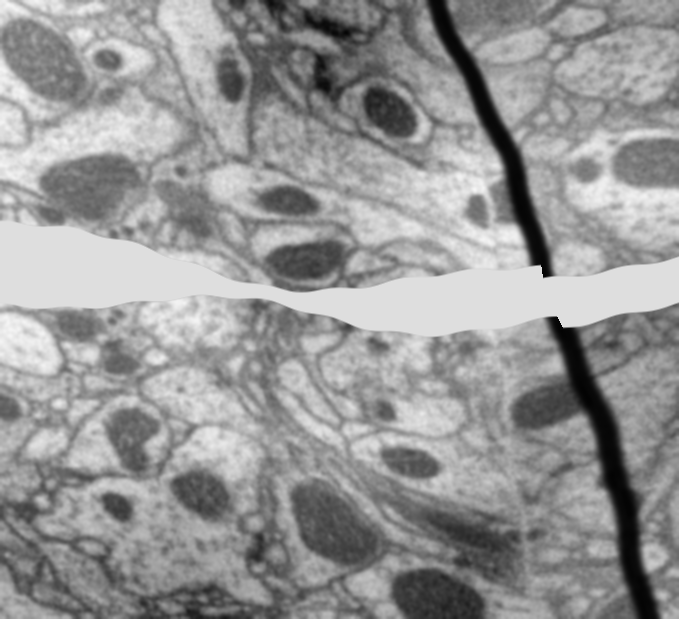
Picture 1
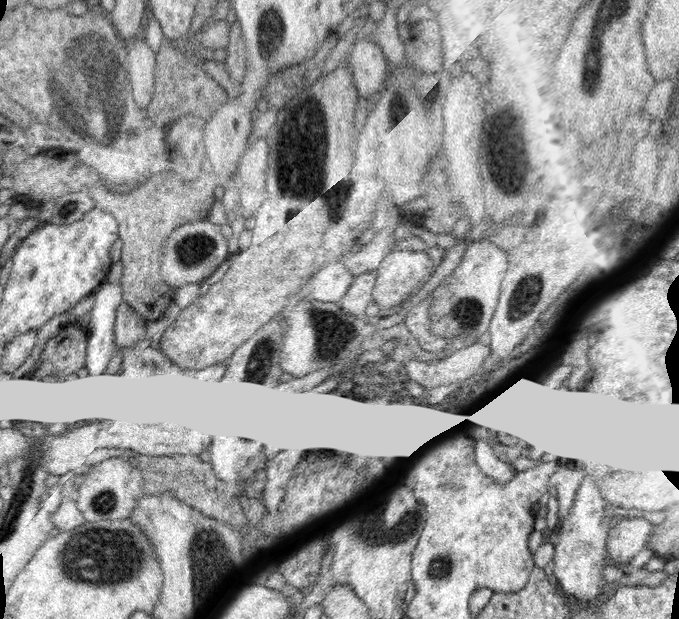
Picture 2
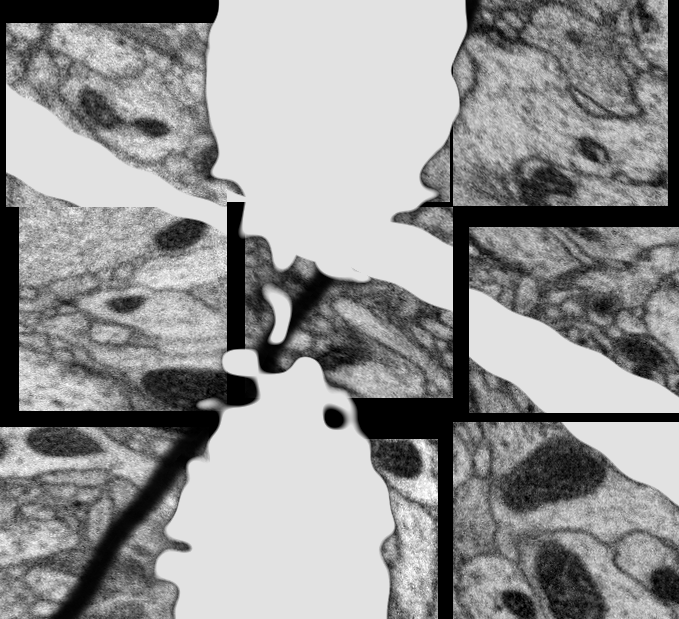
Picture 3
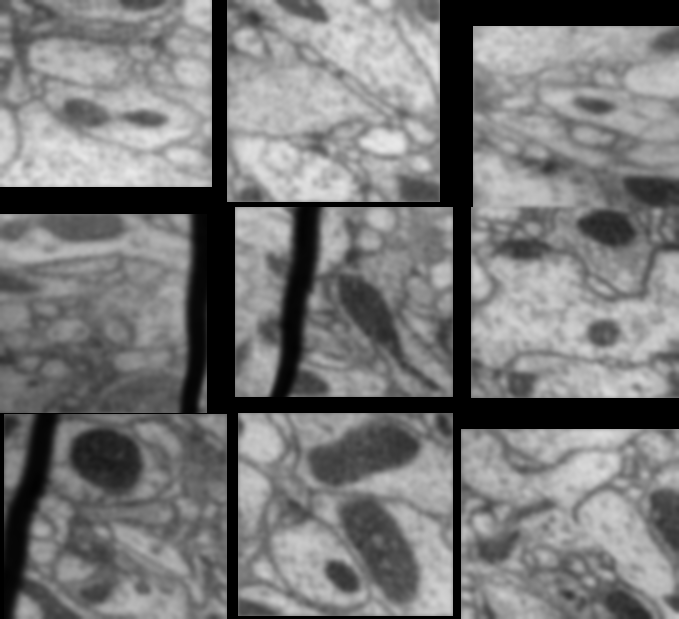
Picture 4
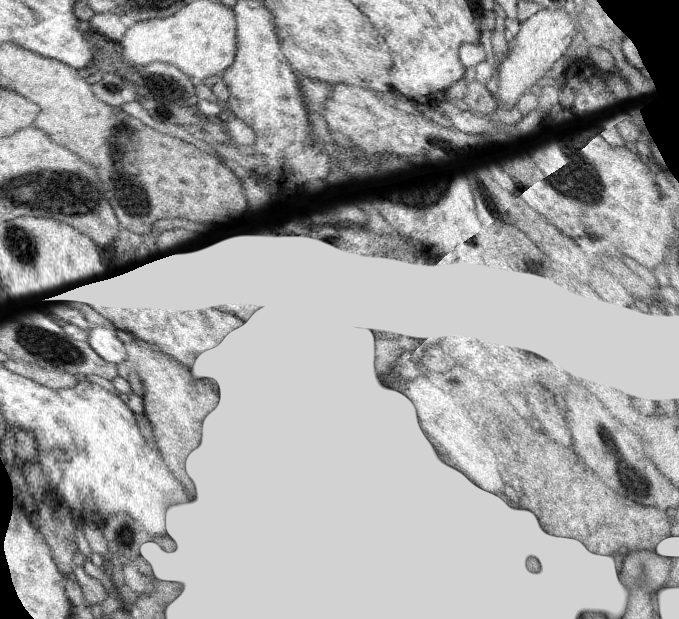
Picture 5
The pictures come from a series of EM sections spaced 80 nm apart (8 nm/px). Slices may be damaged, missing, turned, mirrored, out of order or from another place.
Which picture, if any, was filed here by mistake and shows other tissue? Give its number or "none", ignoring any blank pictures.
none

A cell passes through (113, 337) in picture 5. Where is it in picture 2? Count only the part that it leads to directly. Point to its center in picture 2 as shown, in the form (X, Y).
(99, 346)

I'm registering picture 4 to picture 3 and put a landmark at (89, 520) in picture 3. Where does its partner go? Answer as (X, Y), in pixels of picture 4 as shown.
(106, 307)

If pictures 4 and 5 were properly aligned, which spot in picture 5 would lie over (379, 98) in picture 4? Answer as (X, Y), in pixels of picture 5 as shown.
(149, 343)

